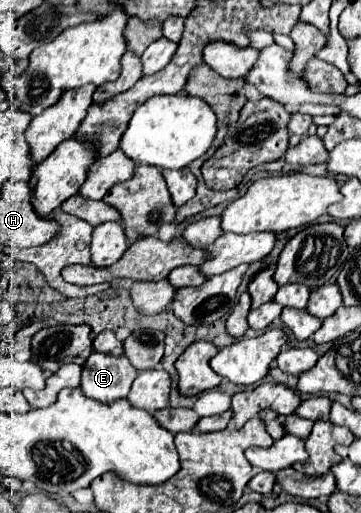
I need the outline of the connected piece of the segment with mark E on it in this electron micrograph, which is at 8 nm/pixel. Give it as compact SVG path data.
M93 352L83 364L81 390L85 392L85 396L101 404L111 404L115 400L127 398L135 376L137 370L123 354L109 356Z

